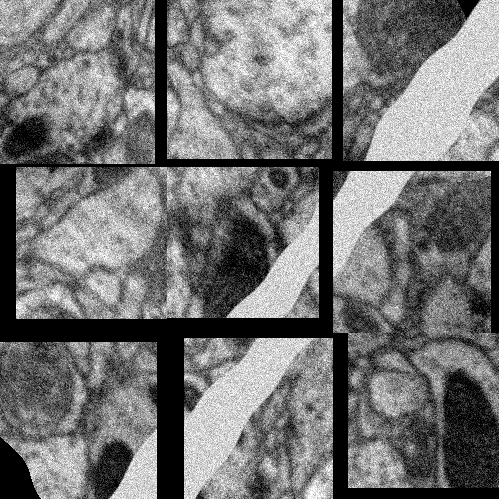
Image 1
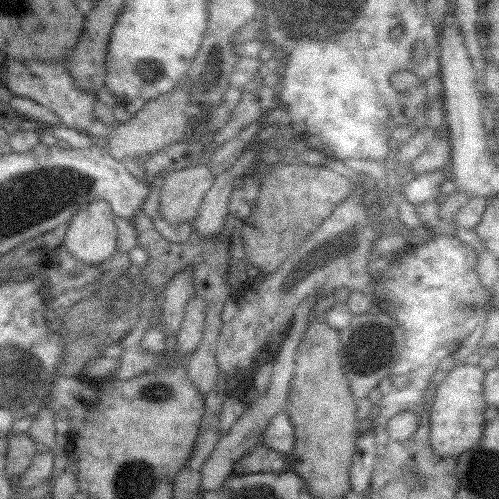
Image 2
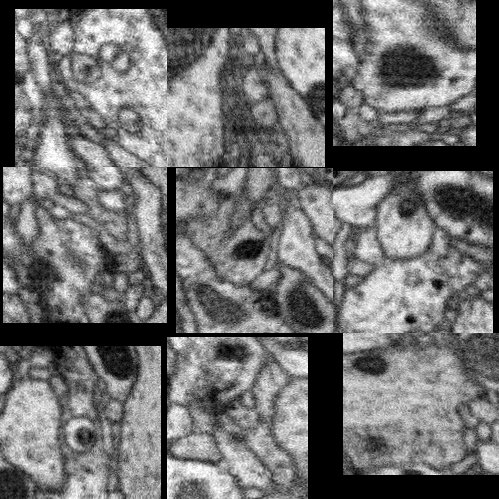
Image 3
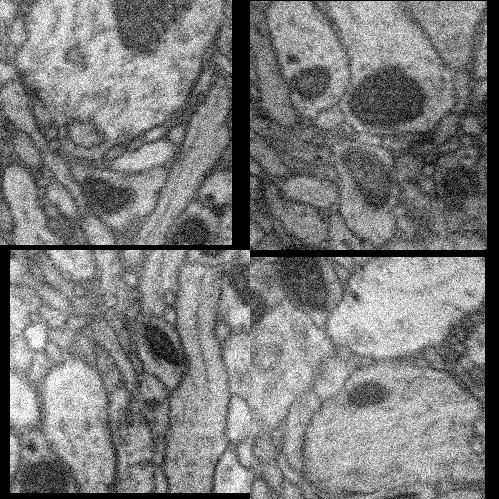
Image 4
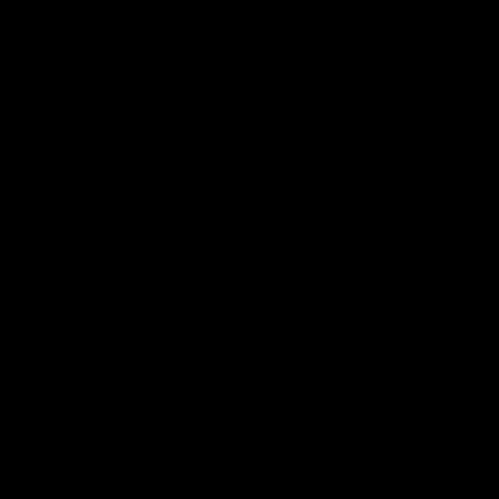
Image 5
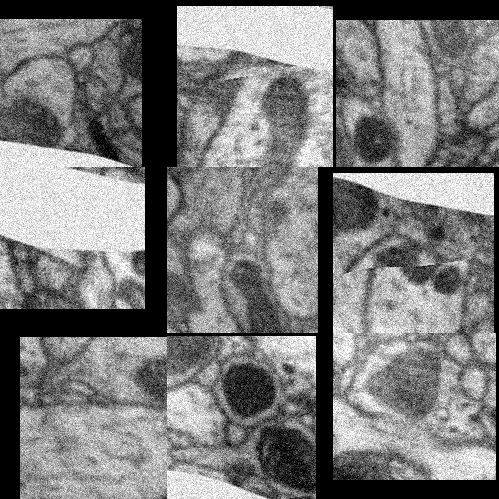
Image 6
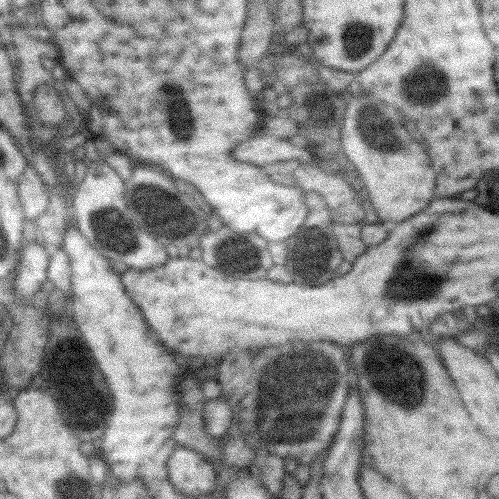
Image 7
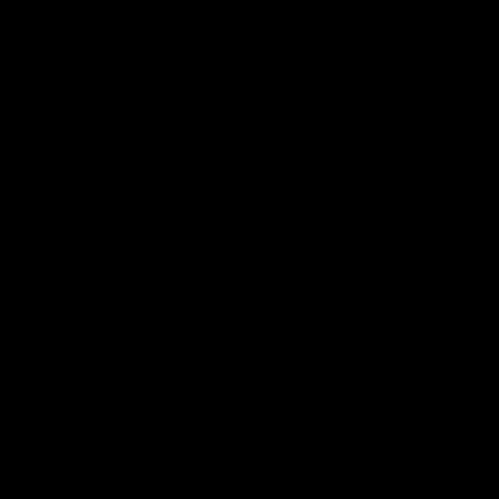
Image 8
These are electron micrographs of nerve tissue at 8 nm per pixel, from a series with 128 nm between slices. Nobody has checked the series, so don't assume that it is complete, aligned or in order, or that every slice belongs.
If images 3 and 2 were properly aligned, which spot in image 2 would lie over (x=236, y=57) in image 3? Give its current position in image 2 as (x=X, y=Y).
(x=250, y=42)

